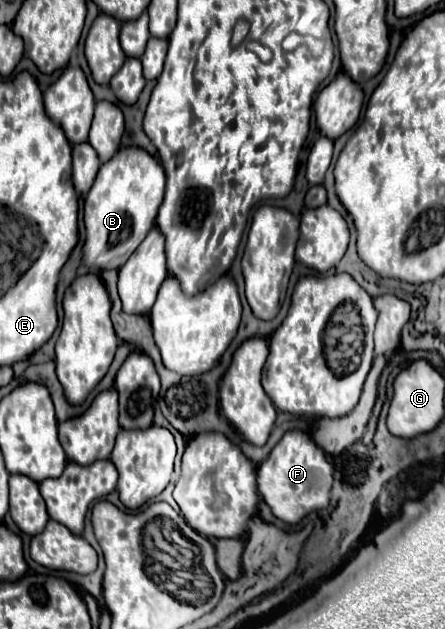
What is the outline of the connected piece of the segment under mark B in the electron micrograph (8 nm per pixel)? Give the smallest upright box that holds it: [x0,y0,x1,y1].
[83,147,165,269]

